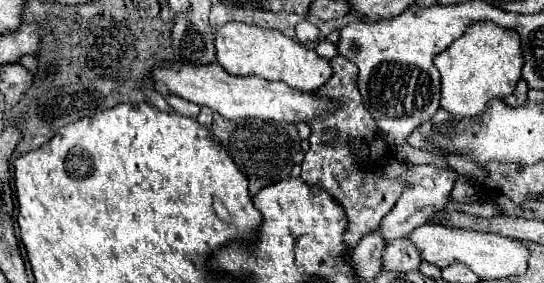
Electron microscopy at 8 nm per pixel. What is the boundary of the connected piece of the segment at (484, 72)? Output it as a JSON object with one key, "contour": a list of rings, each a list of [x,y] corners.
{"contour":[[[491,20],[471,22],[461,38],[435,56],[441,72],[441,108],[453,118],[479,116],[489,100],[505,98],[515,90],[523,68],[521,38],[515,30],[507,30]]]}

